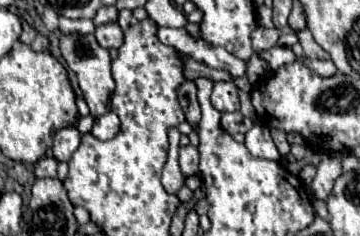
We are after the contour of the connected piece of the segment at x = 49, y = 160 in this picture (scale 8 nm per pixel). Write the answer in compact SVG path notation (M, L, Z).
M45 156L35 164L35 176L45 178L45 176L57 176L57 160L53 156Z

